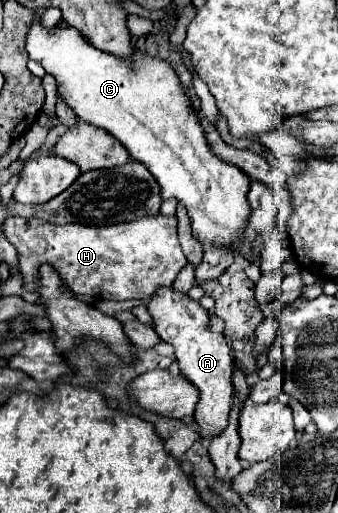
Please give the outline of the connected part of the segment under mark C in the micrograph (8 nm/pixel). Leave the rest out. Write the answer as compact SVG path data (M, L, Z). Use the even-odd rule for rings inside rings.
M36 21L32 23L32 29L28 33L28 55L56 77L64 101L76 111L82 121L88 121L112 133L128 149L132 159L144 163L150 169L150 173L162 187L164 199L176 197L180 203L186 205L192 219L194 237L200 243L234 247L234 241L246 227L246 219L250 215L250 205L246 201L250 179L238 167L222 163L220 157L214 157L208 151L208 143L190 107L190 101L182 93L174 69L166 61L148 57L140 51L134 53L134 59L122 61L88 45L76 29L44 29Z

